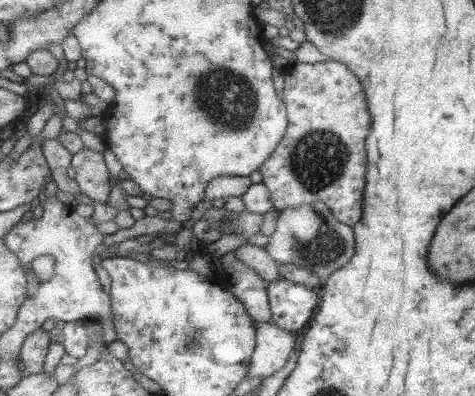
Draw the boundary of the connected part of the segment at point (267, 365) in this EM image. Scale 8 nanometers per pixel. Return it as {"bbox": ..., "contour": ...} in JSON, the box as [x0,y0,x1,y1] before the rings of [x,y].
{"bbox":[248,321,296,378],"contour":[[[260,321],[256,333],[257,346],[248,377],[266,378],[284,368],[290,354],[294,352],[296,338],[294,333],[278,326],[274,321]]]}

